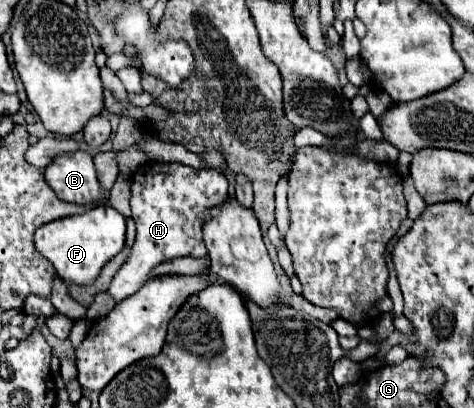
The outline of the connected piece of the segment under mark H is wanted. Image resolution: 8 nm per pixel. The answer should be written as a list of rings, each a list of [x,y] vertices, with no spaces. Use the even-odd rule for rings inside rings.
[[[145,163],[145,165],[141,165],[141,169],[137,169],[133,173],[133,185],[131,185],[131,211],[133,211],[133,221],[137,225],[137,239],[135,239],[129,259],[115,273],[109,289],[107,289],[107,293],[115,299],[115,303],[137,293],[153,277],[153,269],[157,265],[177,259],[177,257],[203,257],[207,253],[207,247],[203,241],[203,213],[207,209],[223,205],[225,201],[227,201],[227,179],[225,179],[225,175],[219,175],[217,171],[193,169],[193,167],[187,167],[181,163]]]

